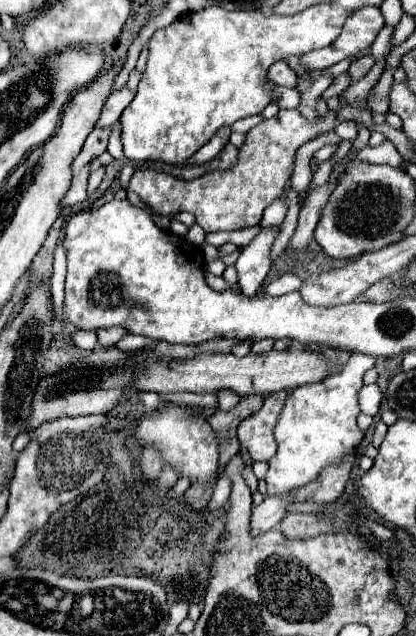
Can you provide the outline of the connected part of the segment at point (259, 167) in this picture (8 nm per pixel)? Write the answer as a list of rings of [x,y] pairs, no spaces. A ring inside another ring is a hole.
[[[280,110],[274,118],[262,120],[258,126],[254,126],[238,150],[238,162],[234,168],[228,170],[214,170],[208,172],[196,180],[180,180],[162,172],[156,172],[154,168],[140,168],[134,172],[128,190],[134,190],[154,212],[158,214],[172,214],[172,212],[190,212],[196,216],[196,224],[204,228],[204,232],[220,232],[220,230],[238,230],[246,226],[256,226],[260,224],[262,212],[266,206],[270,206],[278,196],[284,192],[284,184],[292,174],[292,164],[294,164],[294,154],[296,150],[306,144],[308,140],[316,138],[320,132],[330,132],[336,122],[336,112],[328,112],[328,116],[320,116],[316,122],[310,122],[300,116],[298,110]]]

